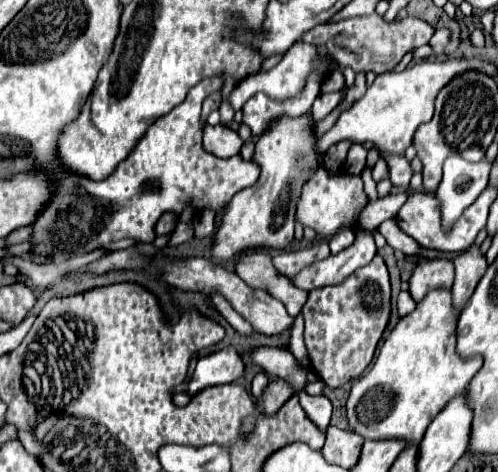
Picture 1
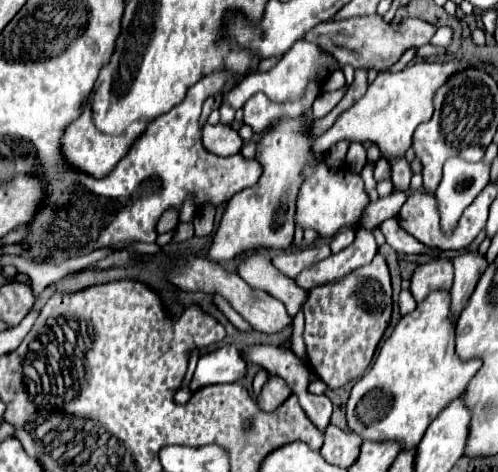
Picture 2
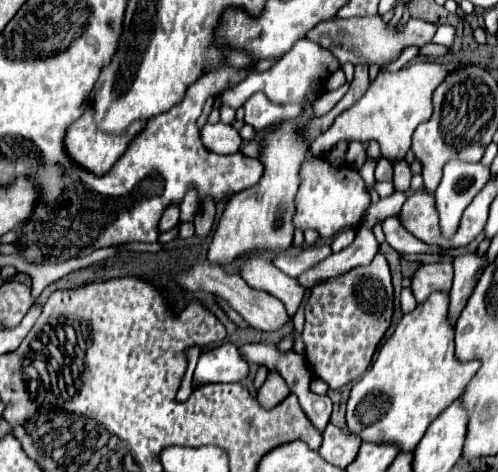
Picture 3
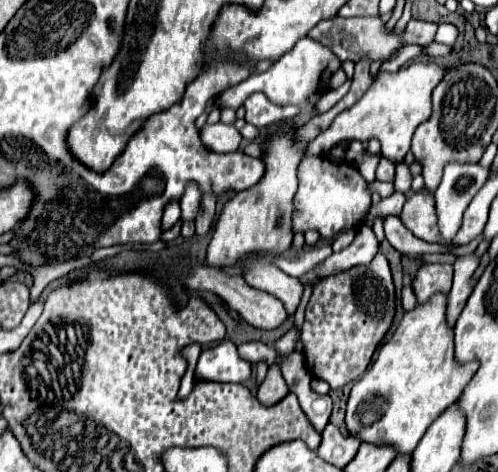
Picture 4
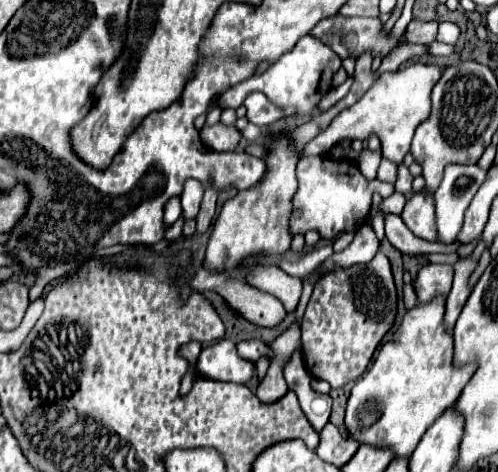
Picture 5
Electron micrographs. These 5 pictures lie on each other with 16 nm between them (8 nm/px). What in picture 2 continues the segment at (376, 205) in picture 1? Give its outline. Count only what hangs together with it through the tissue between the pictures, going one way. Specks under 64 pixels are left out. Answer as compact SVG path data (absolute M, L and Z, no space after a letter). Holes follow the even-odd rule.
M395 192L376 202L371 201L362 213L360 226L373 230L386 219L396 217L406 200L407 195L404 192Z

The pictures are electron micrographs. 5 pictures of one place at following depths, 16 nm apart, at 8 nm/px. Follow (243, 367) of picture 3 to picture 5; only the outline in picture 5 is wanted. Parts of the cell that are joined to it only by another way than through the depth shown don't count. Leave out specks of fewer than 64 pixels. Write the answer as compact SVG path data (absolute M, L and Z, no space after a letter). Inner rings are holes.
M220 340L202 350L196 370L200 378L244 384L254 374L254 364L238 356L232 340Z

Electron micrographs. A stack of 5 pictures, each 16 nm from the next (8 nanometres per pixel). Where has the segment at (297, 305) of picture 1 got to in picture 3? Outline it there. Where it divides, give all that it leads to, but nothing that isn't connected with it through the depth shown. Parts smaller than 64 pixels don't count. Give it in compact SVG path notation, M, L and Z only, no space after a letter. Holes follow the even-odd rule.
M252 254L244 260L240 266L240 276L252 286L266 290L274 298L280 298L280 302L286 306L286 312L294 316L304 300L304 288L296 282L296 278L286 276L280 272L266 254Z

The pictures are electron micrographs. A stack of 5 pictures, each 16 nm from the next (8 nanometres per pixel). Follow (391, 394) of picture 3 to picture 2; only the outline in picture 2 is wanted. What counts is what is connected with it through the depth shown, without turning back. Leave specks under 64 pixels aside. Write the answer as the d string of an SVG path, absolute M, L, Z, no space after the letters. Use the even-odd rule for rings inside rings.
M434 290L430 292L414 312L408 316L402 316L400 322L396 324L394 332L388 336L388 340L382 344L380 354L376 362L372 364L372 370L364 372L364 376L352 386L350 398L348 398L348 426L352 432L360 434L364 440L396 440L404 444L404 450L416 446L428 424L450 404L456 396L460 396L472 376L480 370L482 360L480 358L470 358L470 360L460 360L456 354L456 344L454 344L454 334L456 322L454 314L450 308L450 292L448 290Z

